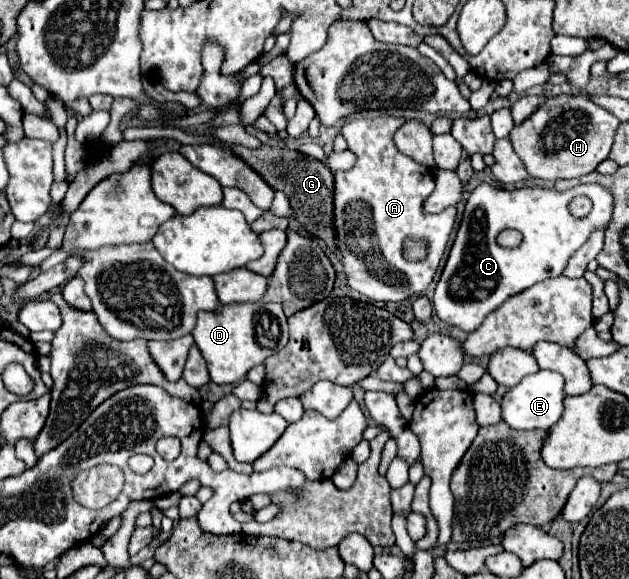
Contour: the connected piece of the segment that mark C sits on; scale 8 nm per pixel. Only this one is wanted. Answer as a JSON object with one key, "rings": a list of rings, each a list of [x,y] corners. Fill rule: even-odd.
{"rings":[[[481,183],[465,203],[455,243],[433,295],[437,317],[467,333],[475,331],[485,315],[497,309],[509,295],[525,291],[543,279],[559,277],[569,255],[589,241],[595,229],[607,229],[613,217],[613,205],[613,193],[599,183],[577,185],[565,191],[539,185],[509,191]],[[575,195],[587,195],[593,201],[593,219],[581,221],[571,217],[567,205]],[[505,229],[517,229],[523,235],[519,247],[509,249],[497,243],[497,235]]]}

